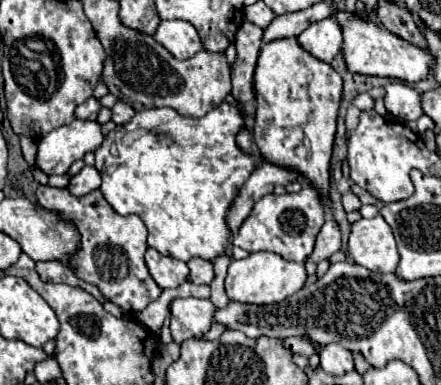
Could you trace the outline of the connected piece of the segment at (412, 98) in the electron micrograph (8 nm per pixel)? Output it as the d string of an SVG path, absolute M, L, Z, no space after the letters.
M396 81L386 85L384 89L384 105L390 115L394 115L400 121L416 121L422 115L420 95L412 87Z

